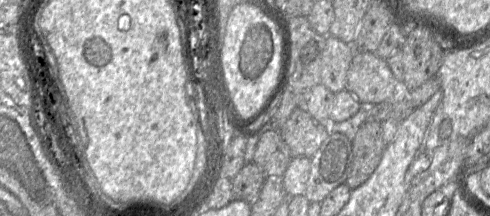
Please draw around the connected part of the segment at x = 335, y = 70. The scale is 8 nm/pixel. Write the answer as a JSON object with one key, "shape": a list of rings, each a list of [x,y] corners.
{"shape":[[[327,35],[321,58],[321,84],[333,93],[346,89],[347,72],[354,53],[352,45]]]}

